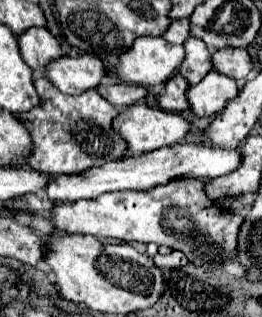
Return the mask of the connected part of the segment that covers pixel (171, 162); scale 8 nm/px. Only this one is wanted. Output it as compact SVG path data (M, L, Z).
M178 144L162 150L148 152L144 156L130 156L122 162L110 162L100 168L90 168L82 174L60 174L48 180L46 196L54 202L76 202L76 200L92 200L106 192L122 192L122 190L150 190L154 186L166 184L174 178L218 178L234 172L242 162L238 150L224 150L206 144Z

